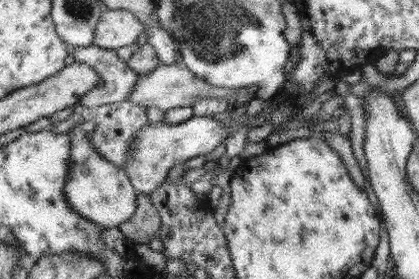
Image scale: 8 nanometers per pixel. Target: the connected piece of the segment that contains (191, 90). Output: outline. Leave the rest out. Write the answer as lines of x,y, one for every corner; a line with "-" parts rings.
176,63
169,65
160,65
153,72
139,76
139,82
135,84
135,90
131,92
129,101
143,105
143,107
156,106
159,110
169,110
177,107
192,107
197,100
201,98
229,98
235,105
238,88
217,87
207,83
203,77
195,75
189,69
180,68

